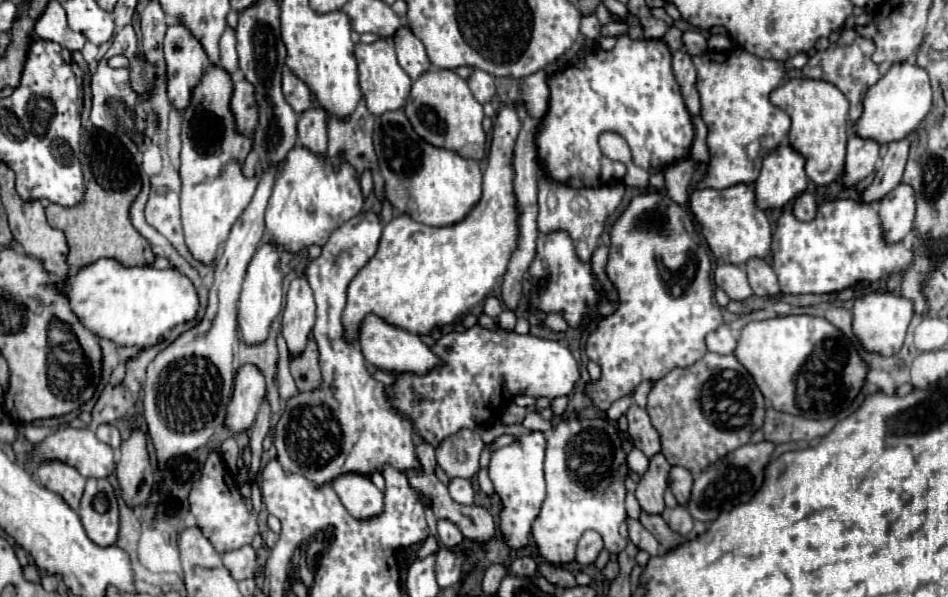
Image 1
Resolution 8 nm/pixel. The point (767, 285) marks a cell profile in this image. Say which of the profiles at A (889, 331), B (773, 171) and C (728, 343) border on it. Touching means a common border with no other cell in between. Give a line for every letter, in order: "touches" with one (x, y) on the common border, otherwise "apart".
A: apart
B: apart
C: apart

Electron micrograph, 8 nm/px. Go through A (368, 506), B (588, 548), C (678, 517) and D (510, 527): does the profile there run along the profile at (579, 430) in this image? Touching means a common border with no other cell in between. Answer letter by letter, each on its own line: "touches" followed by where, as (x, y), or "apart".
A: apart
B: touches (582, 535)
C: apart
D: touches (544, 489)

